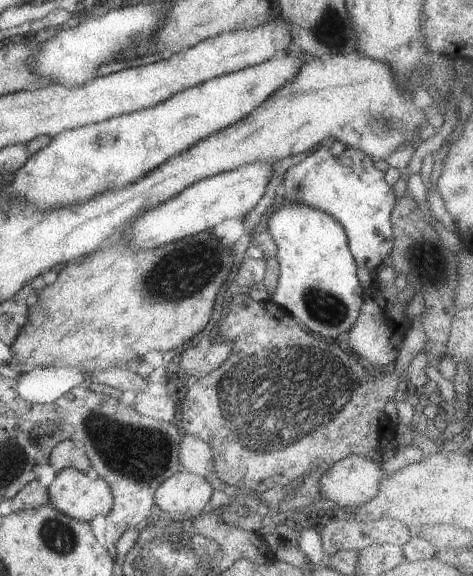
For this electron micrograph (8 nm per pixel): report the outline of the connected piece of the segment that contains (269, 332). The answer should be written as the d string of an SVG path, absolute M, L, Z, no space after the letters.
M248 291L235 294L231 300L229 300L227 314L225 314L223 320L221 320L221 325L216 333L216 337L219 341L230 341L232 347L229 356L223 361L223 364L217 366L217 368L209 372L209 374L199 377L192 384L185 385L184 394L180 399L181 411L179 412L181 426L183 427L182 430L184 430L185 434L195 435L201 440L204 440L211 447L212 461L214 464L213 474L216 476L216 479L214 480L216 485L223 486L224 484L229 484L231 486L237 486L237 488L247 488L253 495L257 495L275 485L288 485L293 478L311 470L310 474L306 474L307 476L304 479L303 485L295 490L295 494L293 494L292 498L283 500L278 504L278 507L282 511L290 511L291 509L299 510L303 506L318 506L318 501L321 500L318 478L320 477L320 474L324 473L324 470L329 468L335 461L342 459L344 456L357 455L381 464L395 452L394 443L391 442L392 432L394 431L395 426L390 423L391 421L389 418L385 420L384 415L382 414L382 408L384 402L387 401L389 397L394 397L403 393L401 389L401 380L404 380L403 376L406 367L410 360L423 350L425 342L428 342L422 329L422 312L410 321L410 325L404 334L400 351L393 361L393 365L387 369L388 373L386 374L385 379L383 377L381 379L373 379L368 372L365 372L363 368L359 366L359 363L356 362L357 357L350 351L347 350L347 352L343 352L333 340L326 340L326 338L317 334L310 334L301 323L291 318L291 316L289 316L289 314L287 314L280 306L273 304L269 299L264 301L254 301L249 297Z

